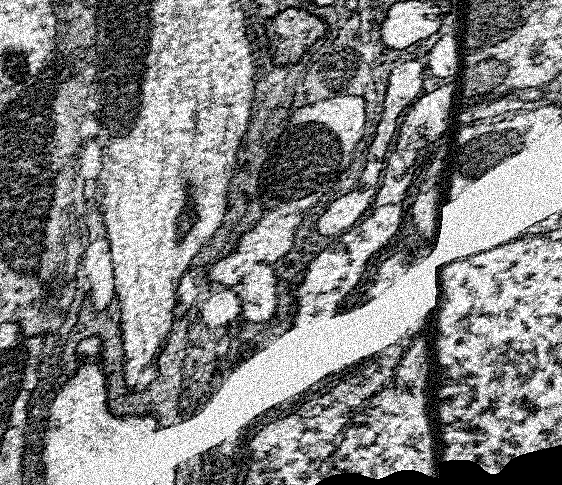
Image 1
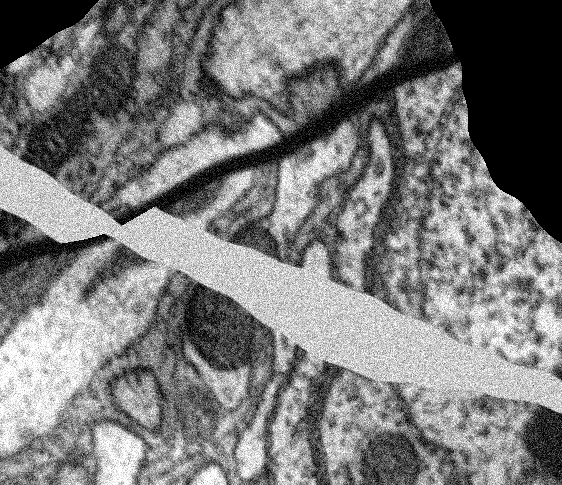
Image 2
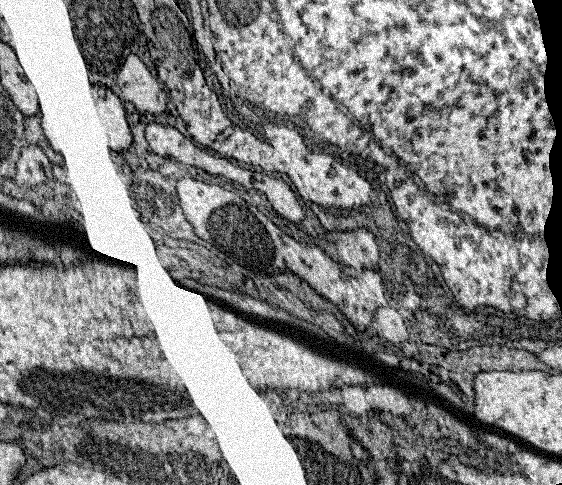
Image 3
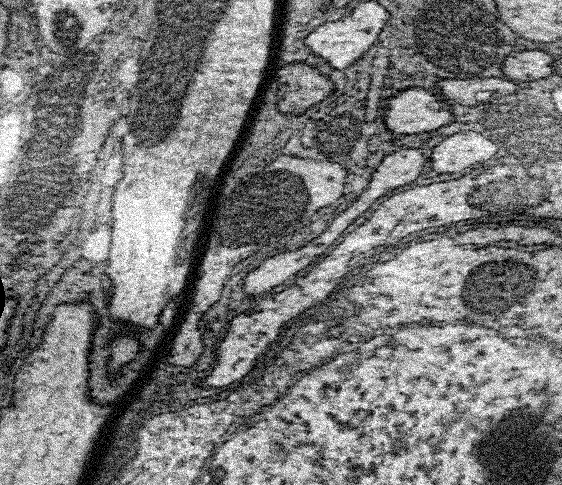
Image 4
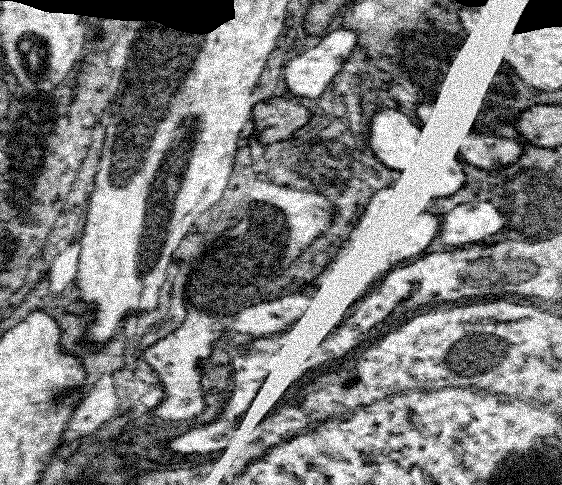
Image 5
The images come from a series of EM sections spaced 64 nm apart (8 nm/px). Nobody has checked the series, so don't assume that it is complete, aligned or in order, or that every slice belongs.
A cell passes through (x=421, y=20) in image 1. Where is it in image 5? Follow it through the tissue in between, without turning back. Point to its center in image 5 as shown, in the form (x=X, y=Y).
(x=399, y=141)

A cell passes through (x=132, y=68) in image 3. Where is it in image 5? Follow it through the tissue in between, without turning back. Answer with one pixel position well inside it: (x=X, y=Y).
(x=468, y=223)

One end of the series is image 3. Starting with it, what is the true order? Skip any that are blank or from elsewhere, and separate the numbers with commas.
3, 1, 4, 2, 5

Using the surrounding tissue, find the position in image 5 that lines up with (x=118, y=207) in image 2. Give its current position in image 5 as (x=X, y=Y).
(x=106, y=186)

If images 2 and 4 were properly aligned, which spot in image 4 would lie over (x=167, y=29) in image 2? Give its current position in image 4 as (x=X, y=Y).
(x=28, y=270)

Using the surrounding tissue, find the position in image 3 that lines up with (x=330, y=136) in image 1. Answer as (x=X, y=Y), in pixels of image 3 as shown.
(x=220, y=216)

